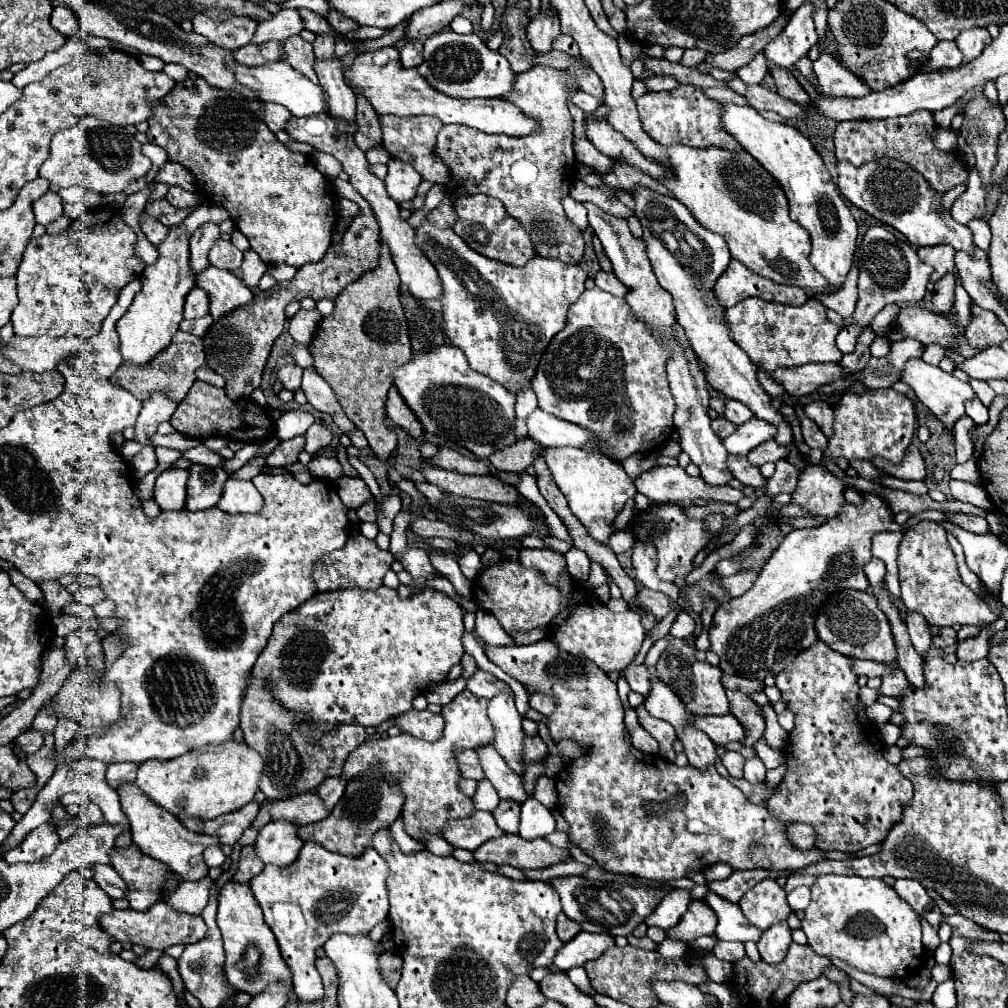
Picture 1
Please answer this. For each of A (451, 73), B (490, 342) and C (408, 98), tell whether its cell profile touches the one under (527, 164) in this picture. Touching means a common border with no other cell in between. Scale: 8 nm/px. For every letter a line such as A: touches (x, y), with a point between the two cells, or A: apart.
A: touches (511, 87)
B: touches (557, 259)
C: touches (500, 133)

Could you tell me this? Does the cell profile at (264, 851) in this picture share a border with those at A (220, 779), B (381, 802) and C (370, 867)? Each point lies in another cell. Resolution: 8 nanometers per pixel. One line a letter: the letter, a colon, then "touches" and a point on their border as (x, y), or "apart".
A: apart
B: touches (298, 835)
C: touches (288, 863)

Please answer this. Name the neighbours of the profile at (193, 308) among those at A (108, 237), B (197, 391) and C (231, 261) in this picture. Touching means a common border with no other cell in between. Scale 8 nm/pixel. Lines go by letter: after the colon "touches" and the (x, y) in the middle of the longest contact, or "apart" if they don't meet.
A: apart
B: apart
C: apart

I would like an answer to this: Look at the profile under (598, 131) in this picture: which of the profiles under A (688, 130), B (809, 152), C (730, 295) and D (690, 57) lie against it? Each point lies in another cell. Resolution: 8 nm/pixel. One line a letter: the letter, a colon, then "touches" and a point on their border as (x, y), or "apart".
A: touches (704, 147)
B: touches (791, 218)
C: touches (767, 277)
D: apart

